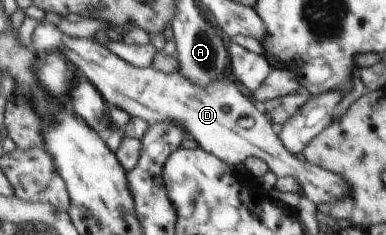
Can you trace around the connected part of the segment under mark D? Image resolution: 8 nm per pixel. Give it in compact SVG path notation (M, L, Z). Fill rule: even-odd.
M46 20L34 29L32 33L32 49L35 52L47 53L50 51L60 51L65 54L70 62L73 62L81 70L83 77L86 77L103 95L105 101L116 108L122 109L131 116L137 116L145 120L149 125L162 121L179 122L186 130L189 136L194 137L202 149L221 158L228 165L237 167L244 164L250 157L265 160L270 167L270 171L276 174L277 178L291 176L298 179L306 196L314 205L319 208L320 205L335 203L347 196L356 196L354 186L345 176L333 173L318 165L313 165L307 160L298 160L295 154L292 154L285 143L282 142L279 129L267 113L260 112L256 108L256 103L250 98L246 98L238 86L234 84L230 73L219 77L219 79L206 88L202 88L186 78L180 72L165 74L153 67L137 67L130 64L126 59L120 58L112 49L98 44L94 38L70 37L58 30L55 24ZM242 118L252 118L254 125L251 128L244 128L240 124Z

